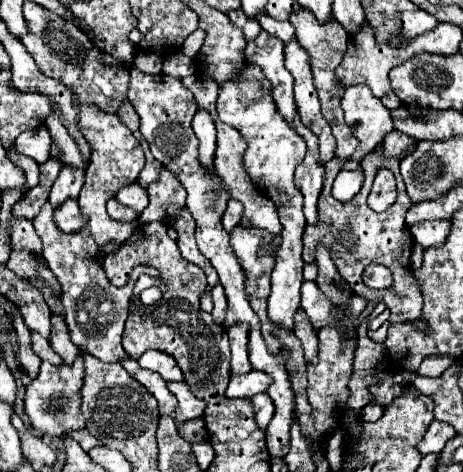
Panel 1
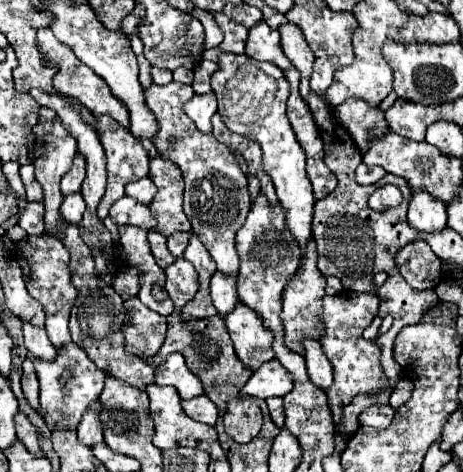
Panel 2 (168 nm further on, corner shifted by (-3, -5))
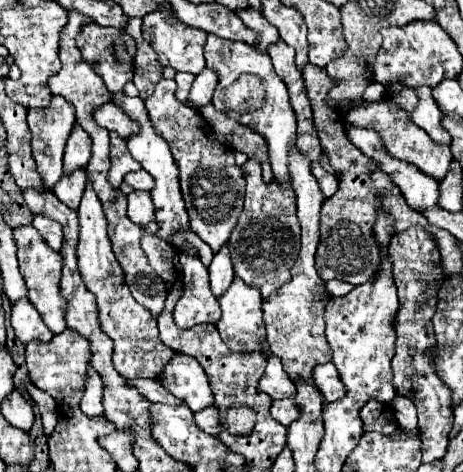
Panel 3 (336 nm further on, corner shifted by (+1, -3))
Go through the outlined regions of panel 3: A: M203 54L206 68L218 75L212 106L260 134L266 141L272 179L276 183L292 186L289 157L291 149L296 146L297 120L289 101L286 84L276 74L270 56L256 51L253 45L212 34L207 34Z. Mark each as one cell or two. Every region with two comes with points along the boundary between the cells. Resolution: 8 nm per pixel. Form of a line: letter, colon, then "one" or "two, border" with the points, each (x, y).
A: one

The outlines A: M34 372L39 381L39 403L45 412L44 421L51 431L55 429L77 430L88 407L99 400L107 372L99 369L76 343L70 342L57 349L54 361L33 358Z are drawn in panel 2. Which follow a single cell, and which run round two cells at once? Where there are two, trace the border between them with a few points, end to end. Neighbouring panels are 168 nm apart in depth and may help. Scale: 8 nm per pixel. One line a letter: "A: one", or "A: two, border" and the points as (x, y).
A: one

